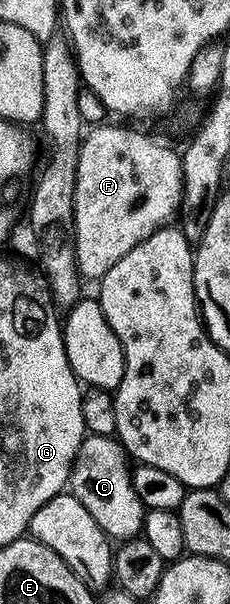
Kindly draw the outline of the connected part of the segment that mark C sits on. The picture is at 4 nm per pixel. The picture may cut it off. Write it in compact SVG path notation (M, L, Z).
M88 433L80 450L76 452L76 462L72 464L70 492L72 496L90 511L94 523L110 539L127 541L129 537L141 536L146 512L138 491L132 482L133 466L124 452L124 446L116 437L103 437Z

